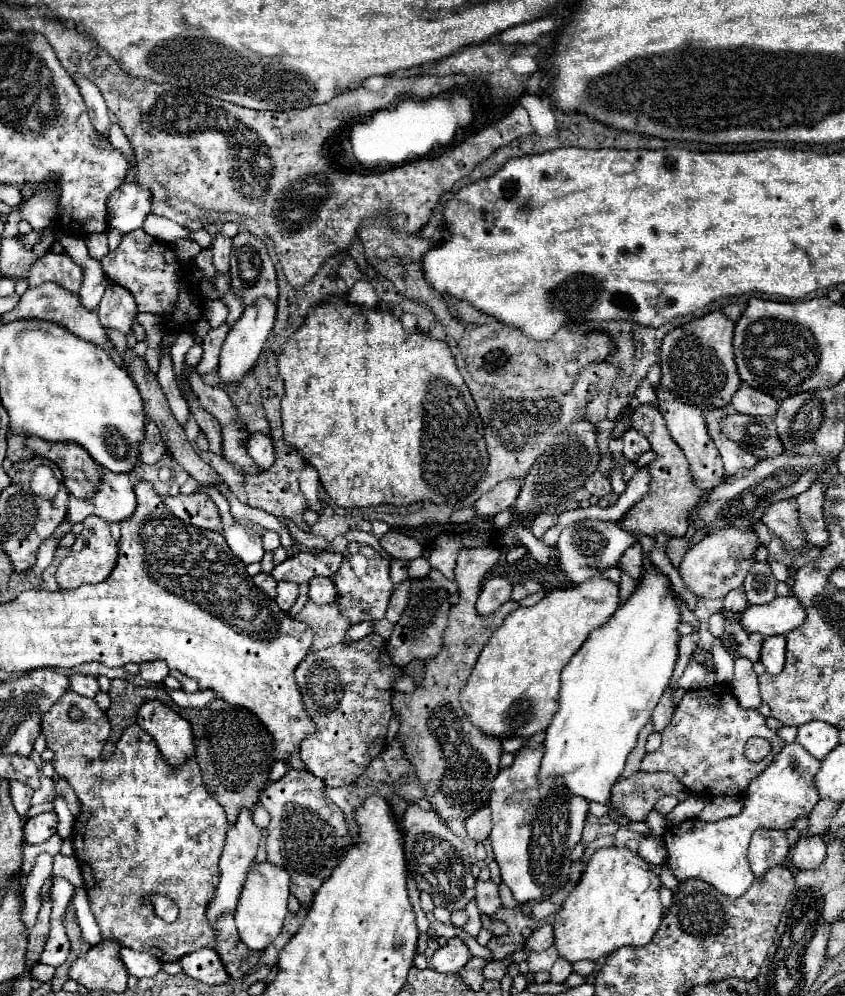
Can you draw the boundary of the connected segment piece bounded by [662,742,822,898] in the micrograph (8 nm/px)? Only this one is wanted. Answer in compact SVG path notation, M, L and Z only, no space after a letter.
M798 742L786 744L786 748L782 748L782 756L778 756L778 760L770 764L762 776L758 776L758 780L750 782L744 808L738 816L730 816L720 822L702 822L692 818L682 824L666 826L662 836L668 850L666 866L672 870L674 878L678 882L690 878L704 880L720 894L740 898L756 880L746 860L746 848L752 832L760 826L790 830L796 818L808 816L820 800L814 786L814 776L818 774L820 766L822 762L816 760Z

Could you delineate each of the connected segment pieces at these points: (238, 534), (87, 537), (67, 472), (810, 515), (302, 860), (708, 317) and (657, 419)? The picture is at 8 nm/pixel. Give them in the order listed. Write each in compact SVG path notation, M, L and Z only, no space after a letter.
M200 488L202 492L208 492L208 496L214 500L214 504L220 510L220 518L222 518L222 536L228 542L230 550L244 562L244 564L252 564L252 562L260 562L264 556L264 548L262 548L262 540L260 536L254 532L252 526L242 526L238 524L232 514L230 514L230 504L228 500L212 488Z
M88 516L82 524L84 524L84 530L80 532L74 546L70 548L70 554L60 562L60 566L56 570L56 582L58 582L60 590L72 590L86 582L96 584L96 582L108 580L110 572L116 566L118 542L110 534L110 524L98 516Z
M24 436L26 448L42 458L50 458L64 476L64 486L76 498L94 496L100 484L102 468L92 460L86 450L74 442L46 442L38 436Z
M820 478L814 480L810 490L800 494L796 500L798 500L798 508L800 508L798 510L800 512L800 524L804 528L806 542L822 548L822 544L826 544L826 540L828 540L828 532L826 532L824 518L822 518L824 486L822 486Z
M290 768L278 782L268 784L260 796L260 802L272 816L266 828L268 860L284 866L290 872L290 892L300 900L302 906L308 908L322 880L338 866L342 850L352 846L344 814L336 804L332 804L330 798L326 798L322 780L310 776L306 770L294 768Z
M712 310L670 330L660 346L662 386L670 388L676 396L682 396L686 402L698 408L726 406L740 388L740 376L732 352L732 332L734 322L720 310Z
M652 404L638 406L634 410L632 428L642 432L650 440L652 450L658 454L658 458L652 460L650 468L648 468L650 476L652 476L650 492L638 504L634 504L632 510L628 510L626 518L620 520L620 526L626 528L628 532L638 532L638 534L646 534L646 536L656 536L658 532L666 532L670 536L684 536L688 530L688 512L706 498L706 490L700 490L696 486L696 482L692 480L688 460L686 460L684 452L680 450L680 446L670 436L668 428L666 428L666 420L662 418L662 414L658 412L656 406L652 406Z

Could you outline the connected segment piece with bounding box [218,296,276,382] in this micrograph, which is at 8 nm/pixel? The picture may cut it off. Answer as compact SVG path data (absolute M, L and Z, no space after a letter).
M262 296L258 302L254 302L252 306L244 308L240 320L230 328L224 346L222 346L222 354L220 354L220 366L218 366L218 374L224 382L238 382L242 380L242 376L256 364L264 342L268 340L272 328L274 328L274 318L276 318L276 302L272 302L270 298Z

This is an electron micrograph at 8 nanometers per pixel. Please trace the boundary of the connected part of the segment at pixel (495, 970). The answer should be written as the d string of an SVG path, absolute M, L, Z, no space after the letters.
M504 958L504 960L494 960L494 962L488 962L486 968L484 968L484 978L488 980L502 980L502 974L506 972L506 968L512 964L512 958Z

